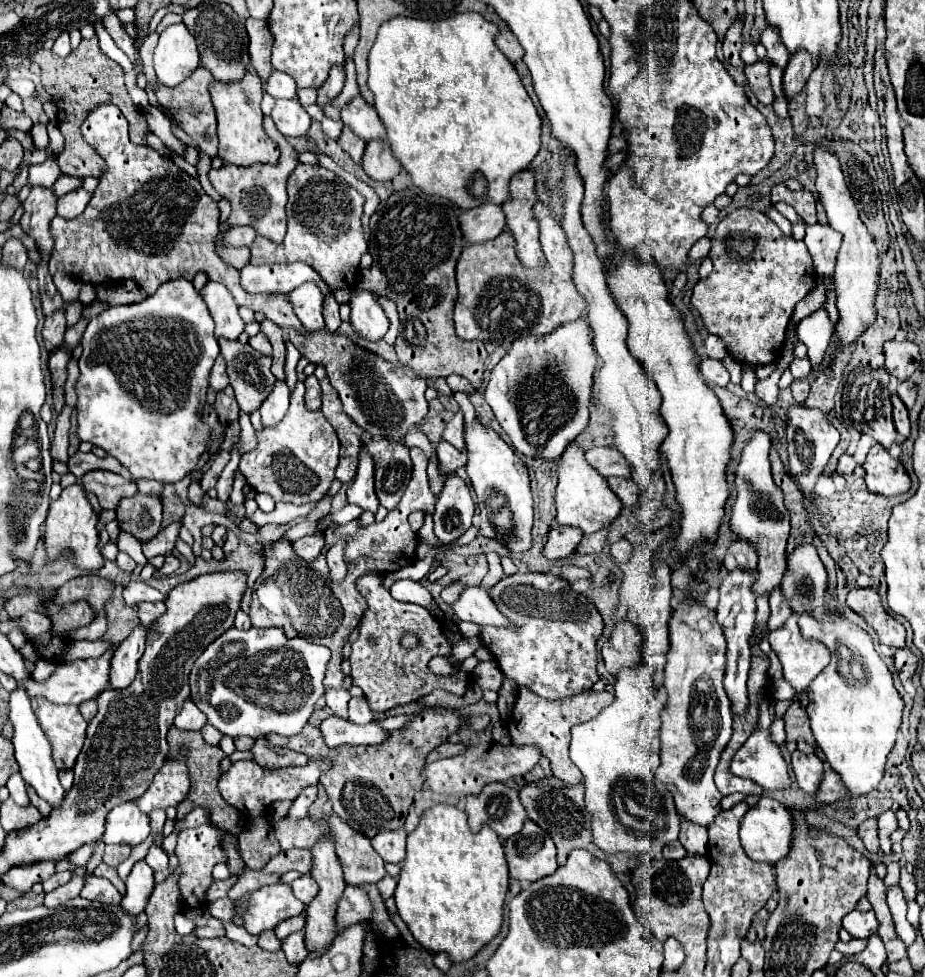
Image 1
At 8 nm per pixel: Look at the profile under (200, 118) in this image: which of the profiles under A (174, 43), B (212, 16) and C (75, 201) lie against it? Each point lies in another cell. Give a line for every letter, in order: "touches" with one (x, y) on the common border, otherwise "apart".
A: touches (181, 83)
B: touches (208, 70)
C: apart

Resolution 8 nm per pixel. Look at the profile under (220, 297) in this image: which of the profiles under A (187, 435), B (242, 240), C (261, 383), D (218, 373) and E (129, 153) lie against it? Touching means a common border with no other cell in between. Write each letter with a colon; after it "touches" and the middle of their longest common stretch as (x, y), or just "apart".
A: touches (214, 329)
B: apart
C: touches (226, 338)
D: apart
E: touches (227, 288)

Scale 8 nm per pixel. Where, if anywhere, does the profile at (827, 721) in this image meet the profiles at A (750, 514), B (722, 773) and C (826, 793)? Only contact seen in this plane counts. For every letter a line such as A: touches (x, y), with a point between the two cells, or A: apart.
A: touches (784, 569)
B: apart
C: touches (839, 778)

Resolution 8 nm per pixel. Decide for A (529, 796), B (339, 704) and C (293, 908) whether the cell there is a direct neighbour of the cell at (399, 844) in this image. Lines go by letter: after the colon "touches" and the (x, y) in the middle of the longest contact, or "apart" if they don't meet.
A: apart
B: apart
C: apart

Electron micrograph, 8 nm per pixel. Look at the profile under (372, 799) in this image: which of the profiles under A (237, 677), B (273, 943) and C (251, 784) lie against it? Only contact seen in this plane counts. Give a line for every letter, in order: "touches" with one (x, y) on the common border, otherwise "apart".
A: touches (287, 735)
B: apart
C: touches (324, 757)

